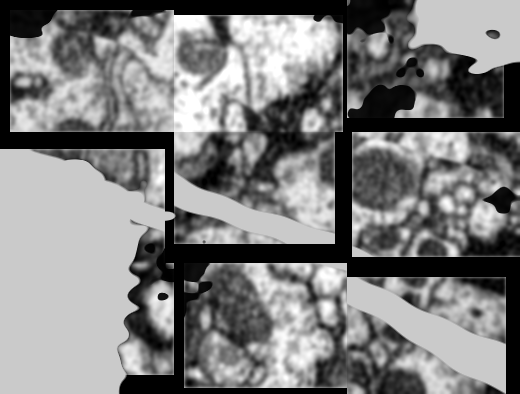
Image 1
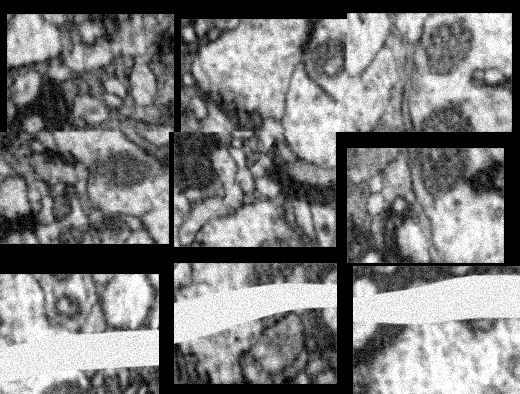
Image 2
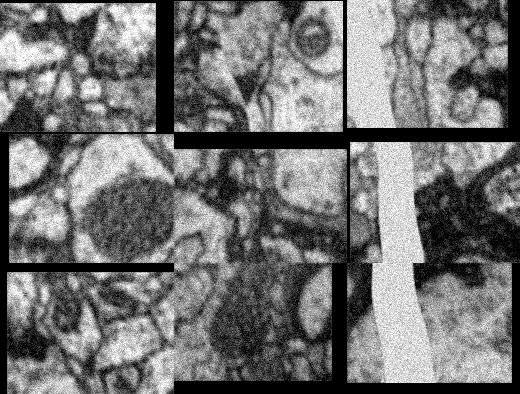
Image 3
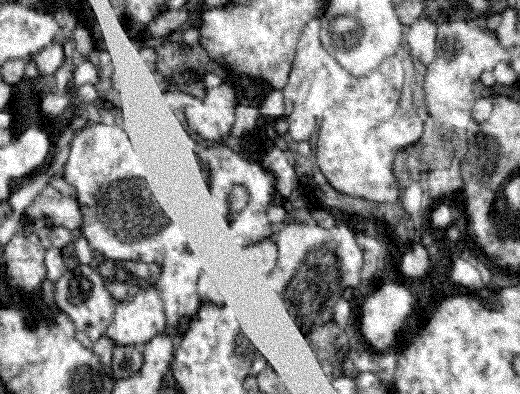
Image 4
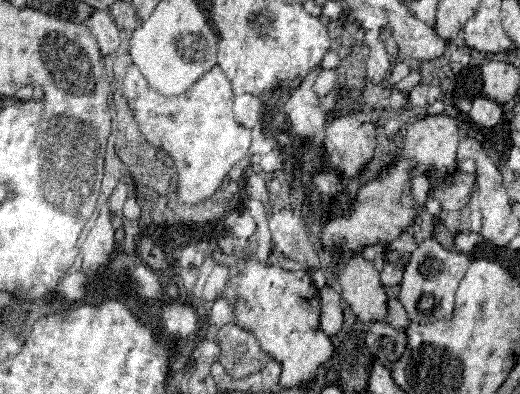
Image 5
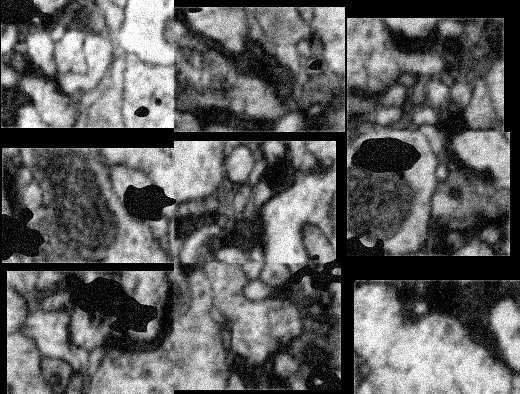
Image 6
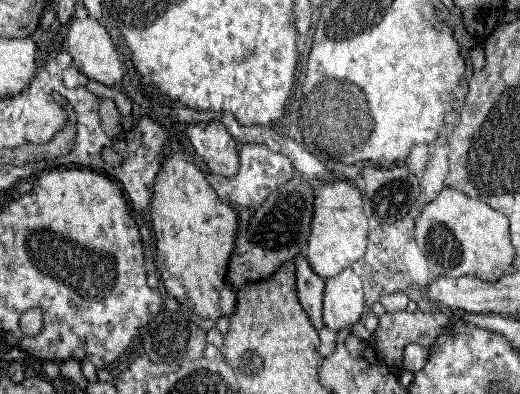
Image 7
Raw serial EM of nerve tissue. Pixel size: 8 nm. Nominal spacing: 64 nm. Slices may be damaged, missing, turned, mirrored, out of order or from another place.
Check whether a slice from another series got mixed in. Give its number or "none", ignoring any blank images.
7

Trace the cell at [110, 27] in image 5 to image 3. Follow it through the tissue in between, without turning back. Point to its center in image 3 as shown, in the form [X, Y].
[418, 33]

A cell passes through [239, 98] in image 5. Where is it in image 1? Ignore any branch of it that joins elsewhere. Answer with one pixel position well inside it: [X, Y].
[234, 125]

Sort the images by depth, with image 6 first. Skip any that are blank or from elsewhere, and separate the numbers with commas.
6, 3, 4, 1, 2, 5

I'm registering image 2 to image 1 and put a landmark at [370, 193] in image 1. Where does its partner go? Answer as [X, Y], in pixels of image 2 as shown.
[129, 181]

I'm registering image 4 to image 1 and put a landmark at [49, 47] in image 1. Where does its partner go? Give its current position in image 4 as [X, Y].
[475, 43]

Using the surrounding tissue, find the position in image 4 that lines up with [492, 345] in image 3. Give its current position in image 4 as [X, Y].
[518, 367]

